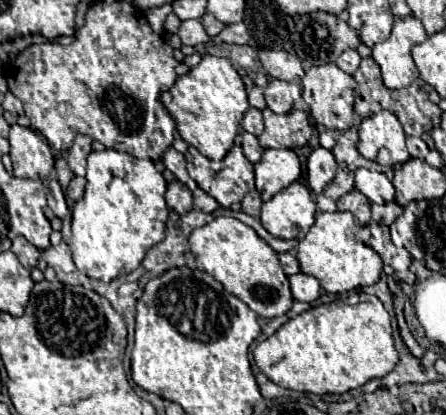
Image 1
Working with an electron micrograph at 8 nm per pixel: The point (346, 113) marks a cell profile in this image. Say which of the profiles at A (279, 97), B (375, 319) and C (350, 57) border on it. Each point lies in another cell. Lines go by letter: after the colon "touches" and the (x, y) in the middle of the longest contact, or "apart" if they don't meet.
A: touches (301, 89)
B: apart
C: touches (343, 69)

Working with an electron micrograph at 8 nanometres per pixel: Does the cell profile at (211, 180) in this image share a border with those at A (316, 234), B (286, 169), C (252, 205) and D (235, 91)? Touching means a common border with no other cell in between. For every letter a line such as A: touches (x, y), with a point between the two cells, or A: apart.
A: apart
B: touches (254, 175)
C: touches (246, 193)
D: touches (209, 157)

